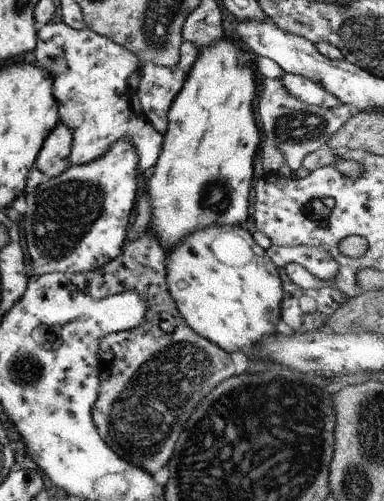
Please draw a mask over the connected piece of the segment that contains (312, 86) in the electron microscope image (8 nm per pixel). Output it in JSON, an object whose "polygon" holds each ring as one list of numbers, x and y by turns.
{"polygon":[[285,73,282,83,293,97,307,104,323,106,328,109,341,105,334,95,323,89,317,82,302,75]]}

